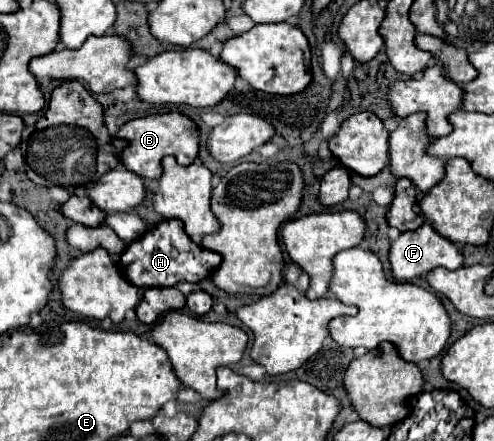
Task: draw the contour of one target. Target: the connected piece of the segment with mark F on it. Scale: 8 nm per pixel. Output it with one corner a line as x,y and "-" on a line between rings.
423,223
415,231
405,231
401,233
389,247
389,265
391,265
391,275
397,281
409,281
413,277
427,275
435,267
445,267
445,269
459,269
463,265
463,255
461,251
449,243
445,237
437,235
435,229
431,229
429,223

